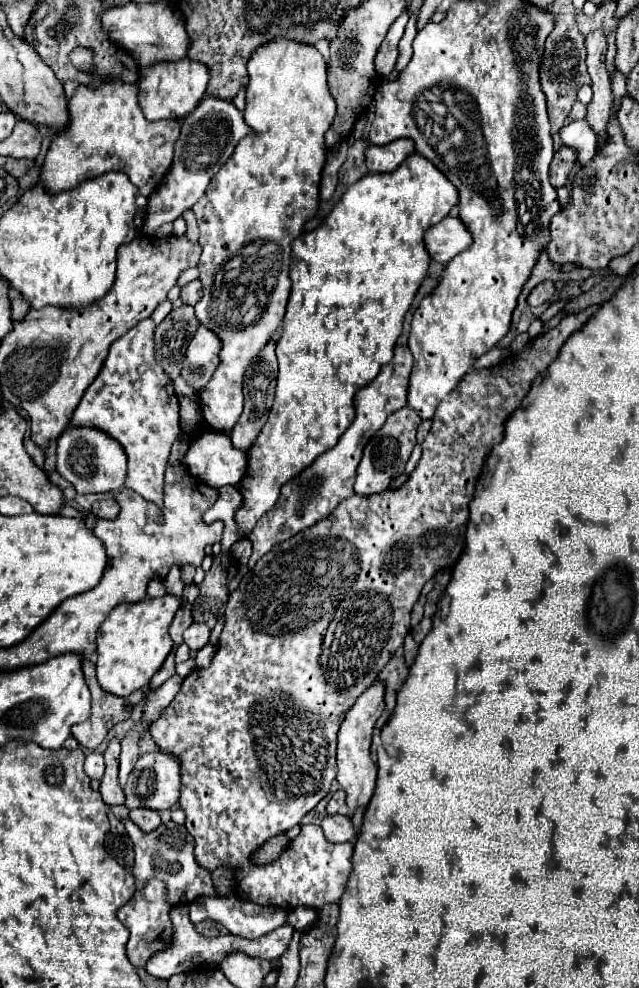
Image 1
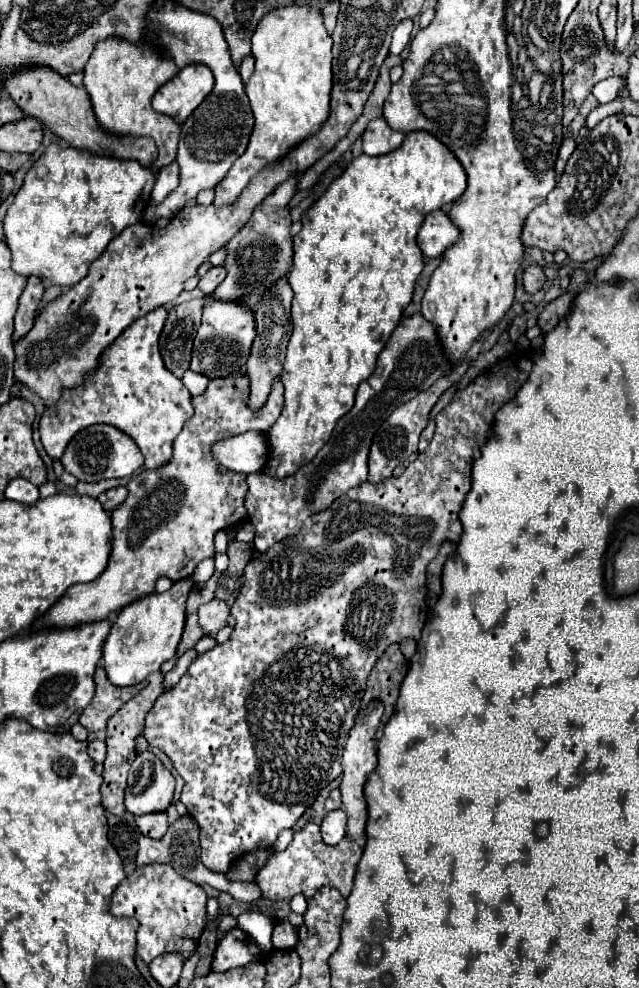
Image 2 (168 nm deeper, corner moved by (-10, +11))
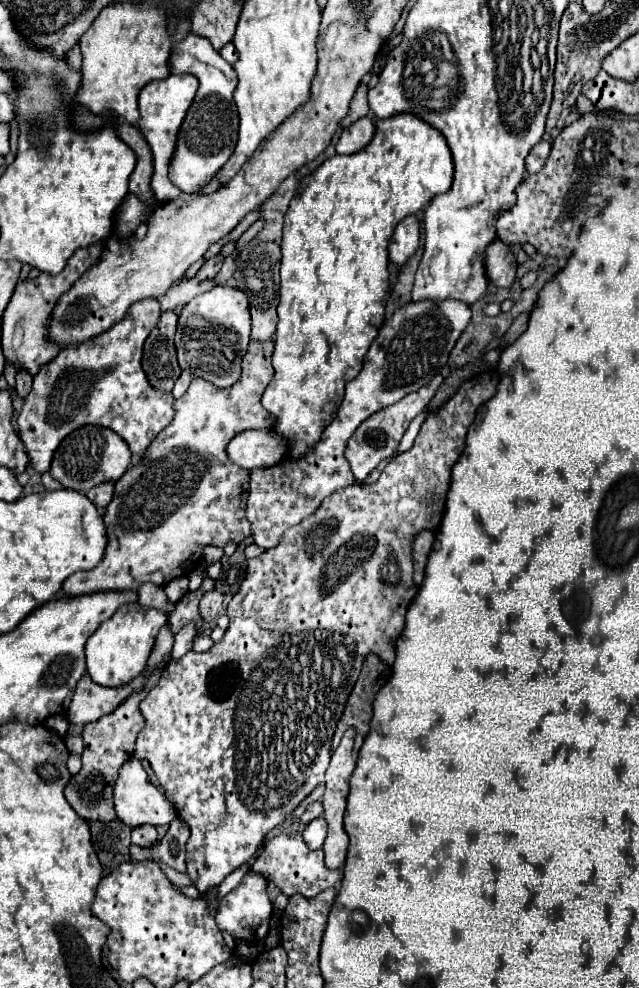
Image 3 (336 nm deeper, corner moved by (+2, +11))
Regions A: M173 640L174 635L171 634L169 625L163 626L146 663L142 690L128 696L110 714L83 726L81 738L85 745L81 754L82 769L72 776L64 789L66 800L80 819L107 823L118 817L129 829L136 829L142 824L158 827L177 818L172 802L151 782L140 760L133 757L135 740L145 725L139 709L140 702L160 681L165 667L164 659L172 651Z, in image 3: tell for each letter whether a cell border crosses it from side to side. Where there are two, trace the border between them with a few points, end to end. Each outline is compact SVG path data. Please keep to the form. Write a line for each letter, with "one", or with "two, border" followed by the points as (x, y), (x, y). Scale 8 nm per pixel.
A: two, border (132, 757), (117, 771), (117, 776), (112, 784), (113, 807), (117, 816)

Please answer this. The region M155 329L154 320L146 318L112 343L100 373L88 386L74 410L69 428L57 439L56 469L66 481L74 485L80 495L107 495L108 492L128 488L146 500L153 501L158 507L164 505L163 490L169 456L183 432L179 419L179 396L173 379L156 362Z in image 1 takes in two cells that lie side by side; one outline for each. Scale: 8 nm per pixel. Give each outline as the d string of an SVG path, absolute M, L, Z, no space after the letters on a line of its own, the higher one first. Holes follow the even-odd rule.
M146 318L112 343L100 373L74 410L70 425L96 427L118 441L127 455L123 488L139 493L162 507L169 456L183 432L179 419L179 396L173 379L156 362L155 329L154 320Z
M69 426L57 439L58 473L72 483L76 492L82 494L106 494L120 490L127 474L127 455L124 447L113 437L96 427Z

